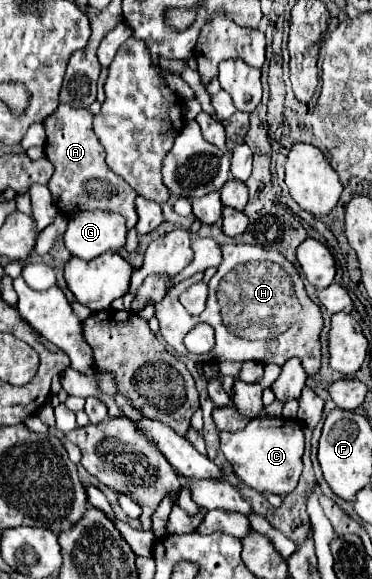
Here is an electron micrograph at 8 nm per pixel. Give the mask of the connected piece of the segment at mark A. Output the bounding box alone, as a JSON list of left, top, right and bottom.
[42,105,136,229]

